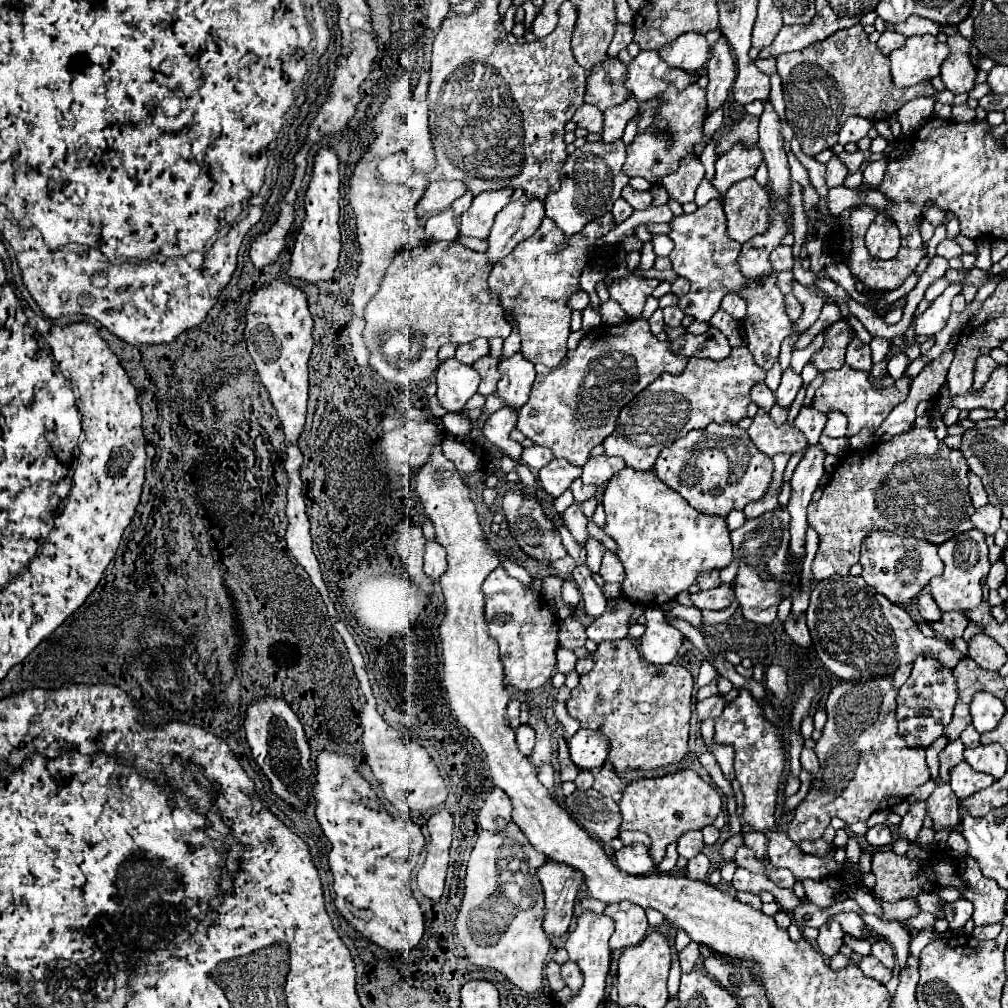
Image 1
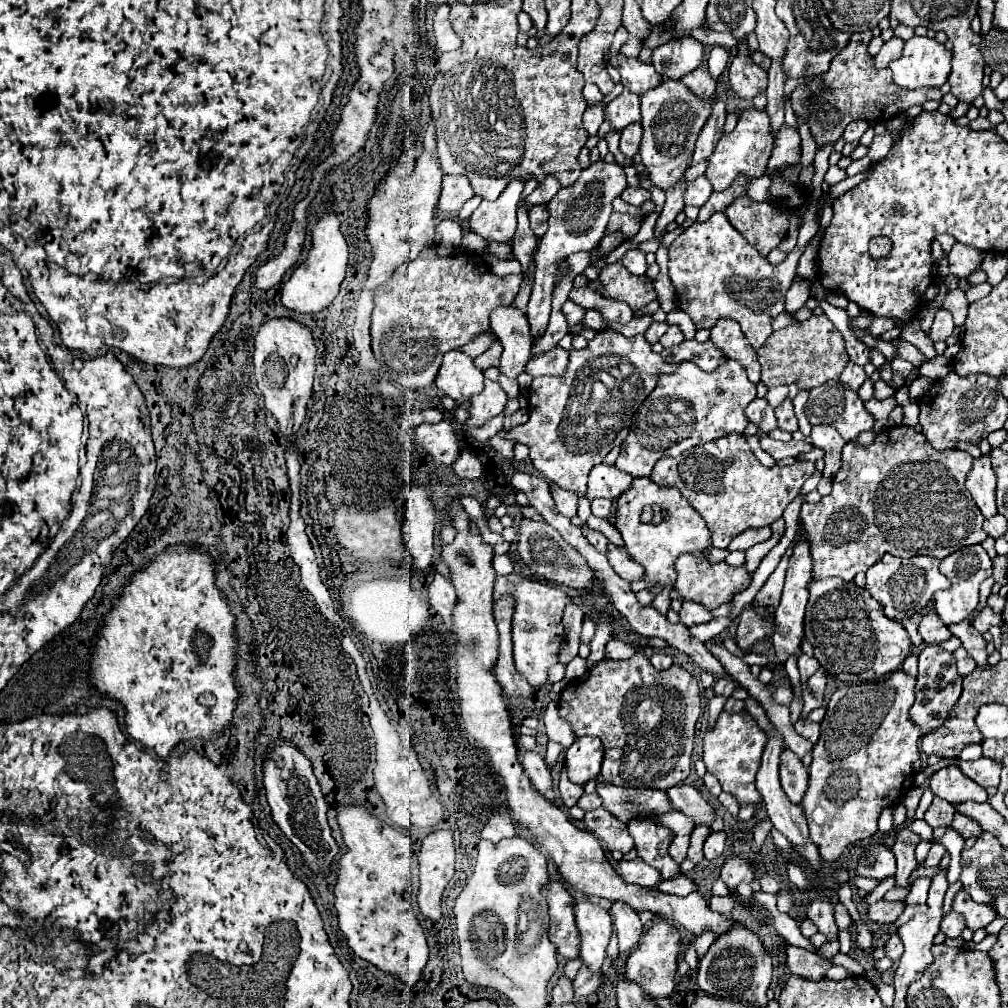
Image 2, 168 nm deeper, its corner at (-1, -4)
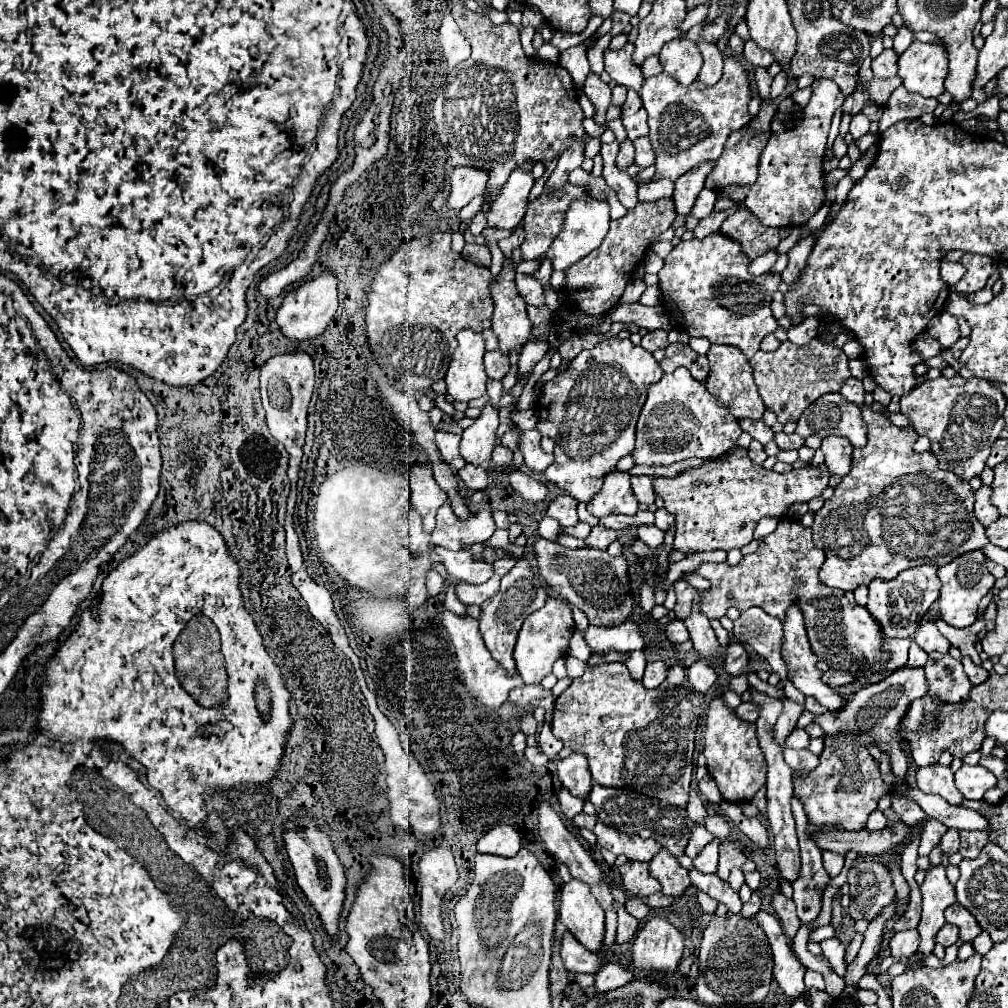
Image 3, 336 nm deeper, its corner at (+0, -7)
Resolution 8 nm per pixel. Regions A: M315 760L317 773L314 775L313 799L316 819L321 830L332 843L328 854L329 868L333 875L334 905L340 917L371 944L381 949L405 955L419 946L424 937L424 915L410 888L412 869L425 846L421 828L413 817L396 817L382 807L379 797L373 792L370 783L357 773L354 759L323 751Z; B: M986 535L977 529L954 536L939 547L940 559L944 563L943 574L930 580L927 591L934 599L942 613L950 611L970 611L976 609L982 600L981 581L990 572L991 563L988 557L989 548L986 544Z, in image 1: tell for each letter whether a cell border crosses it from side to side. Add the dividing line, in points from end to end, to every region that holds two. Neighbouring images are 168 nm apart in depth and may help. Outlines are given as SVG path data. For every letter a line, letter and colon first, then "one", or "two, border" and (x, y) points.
A: one
B: one

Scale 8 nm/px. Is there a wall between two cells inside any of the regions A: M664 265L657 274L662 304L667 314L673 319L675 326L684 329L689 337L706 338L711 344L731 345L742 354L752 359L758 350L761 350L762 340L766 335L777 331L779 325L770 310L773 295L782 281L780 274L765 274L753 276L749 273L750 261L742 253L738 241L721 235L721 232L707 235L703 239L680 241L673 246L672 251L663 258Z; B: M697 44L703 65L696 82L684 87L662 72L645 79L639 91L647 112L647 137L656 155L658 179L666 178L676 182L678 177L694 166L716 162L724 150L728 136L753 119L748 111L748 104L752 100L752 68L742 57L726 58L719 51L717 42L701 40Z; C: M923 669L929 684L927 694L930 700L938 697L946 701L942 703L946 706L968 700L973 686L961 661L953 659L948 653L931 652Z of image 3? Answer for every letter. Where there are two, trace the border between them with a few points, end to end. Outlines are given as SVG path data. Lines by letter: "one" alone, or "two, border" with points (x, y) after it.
A: one
B: two, border (725, 57), (719, 79), (714, 83), (697, 81)
C: one

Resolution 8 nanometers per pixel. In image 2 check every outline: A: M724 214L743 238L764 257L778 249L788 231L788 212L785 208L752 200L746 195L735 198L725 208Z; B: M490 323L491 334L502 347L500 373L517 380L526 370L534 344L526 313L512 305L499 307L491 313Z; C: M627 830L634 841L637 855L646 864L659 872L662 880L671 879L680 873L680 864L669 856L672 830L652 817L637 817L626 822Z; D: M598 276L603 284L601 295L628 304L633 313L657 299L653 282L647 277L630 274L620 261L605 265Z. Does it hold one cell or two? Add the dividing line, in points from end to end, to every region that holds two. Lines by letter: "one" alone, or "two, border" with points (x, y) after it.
A: one
B: one
C: one
D: one

